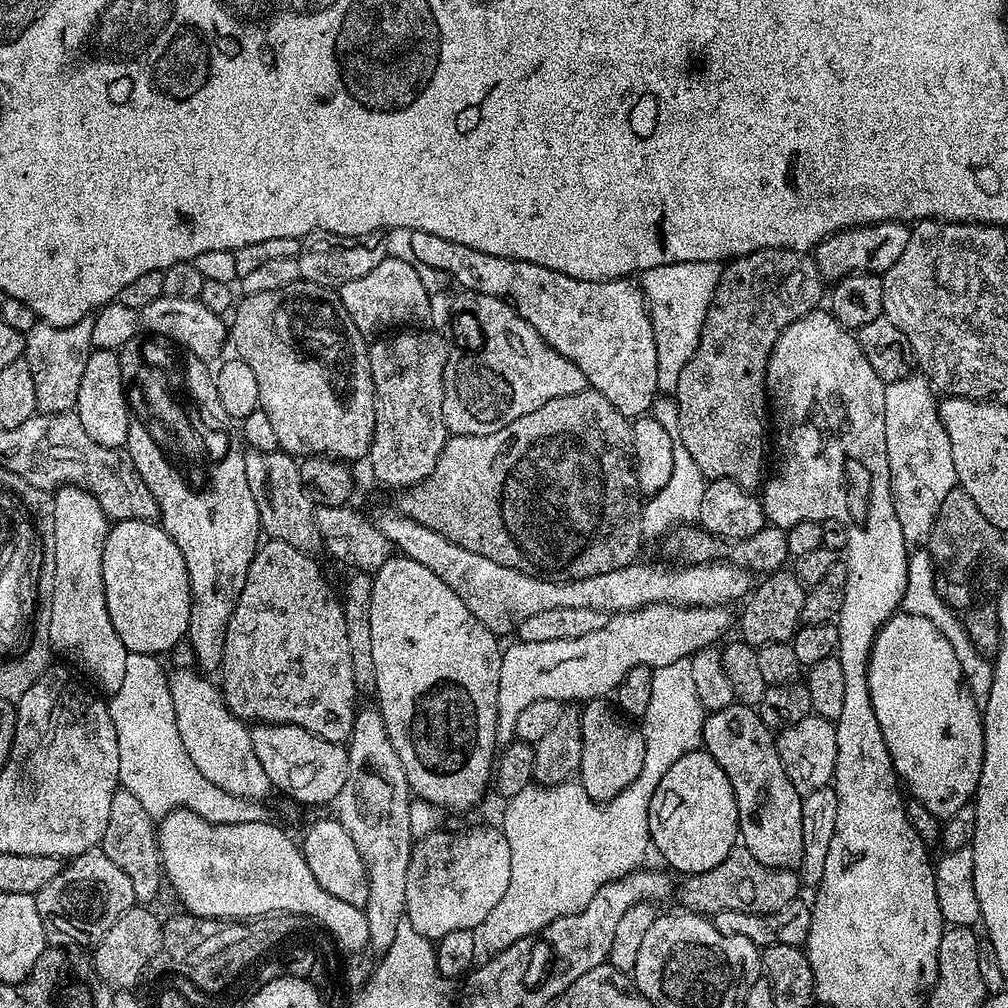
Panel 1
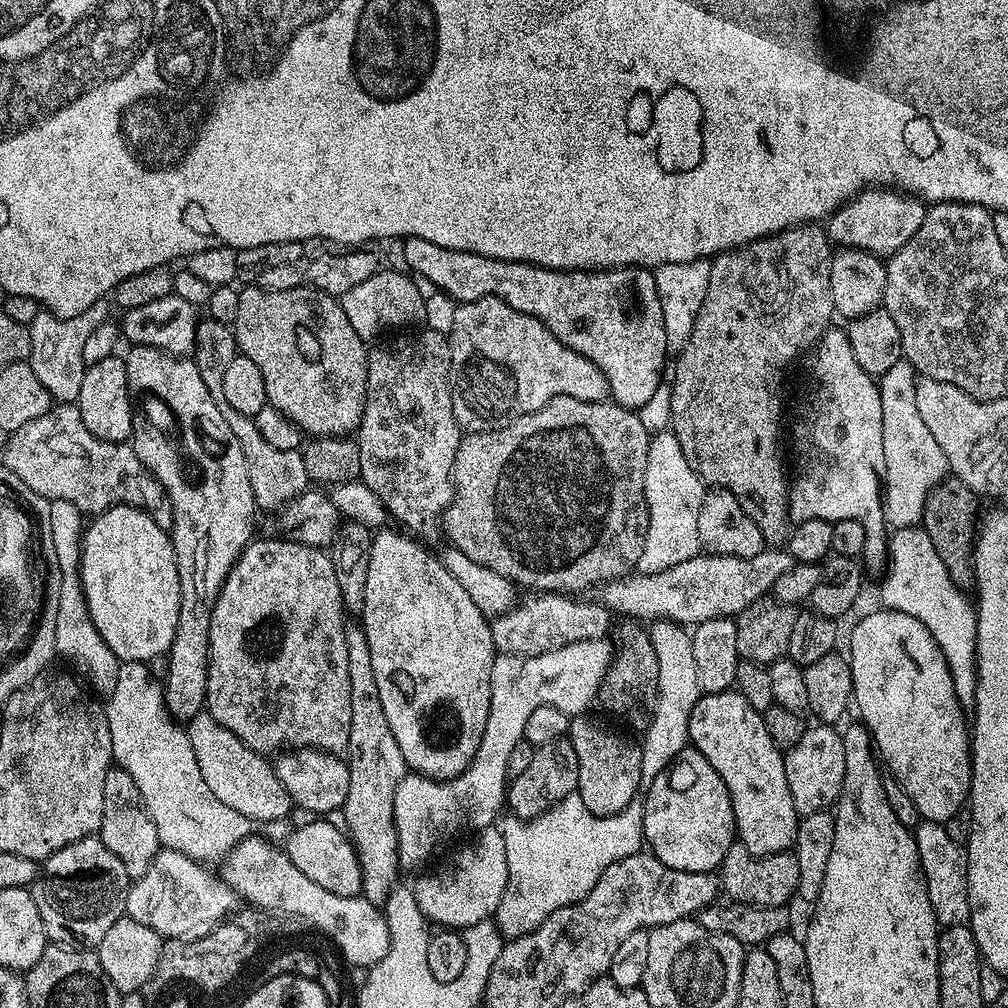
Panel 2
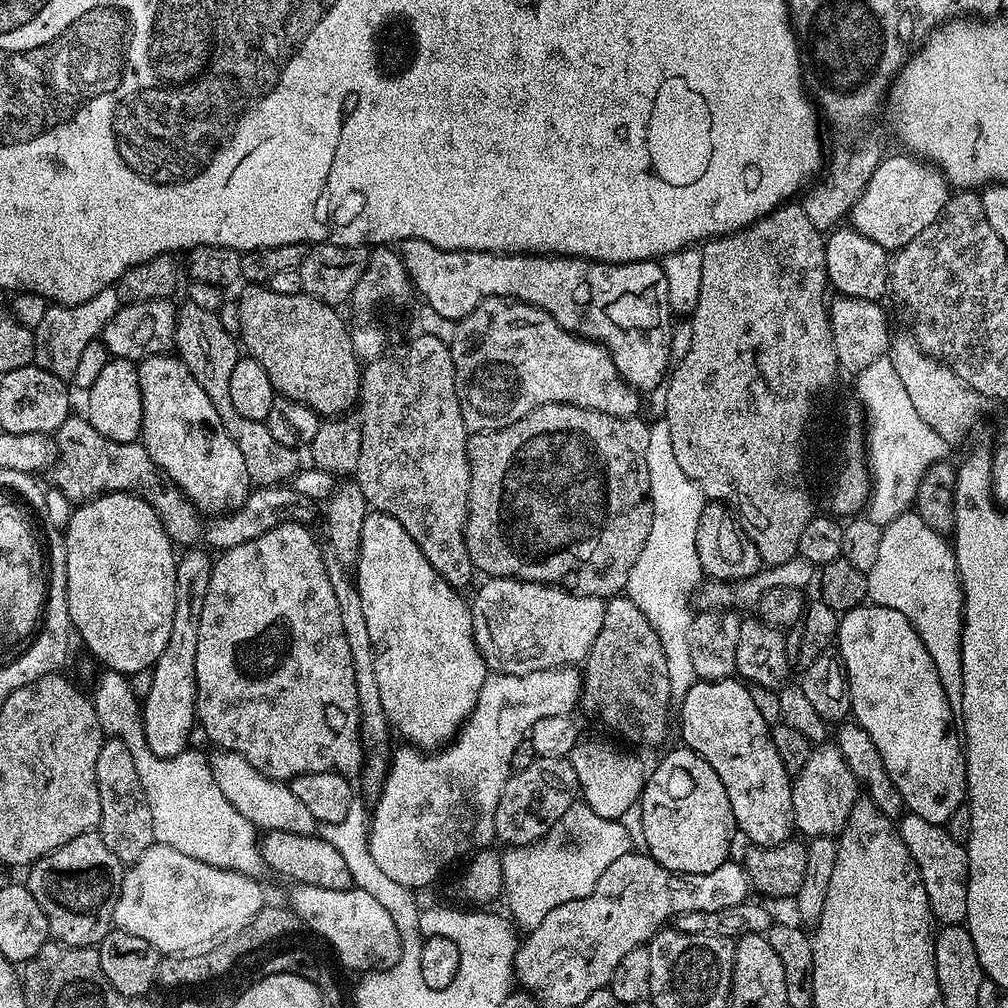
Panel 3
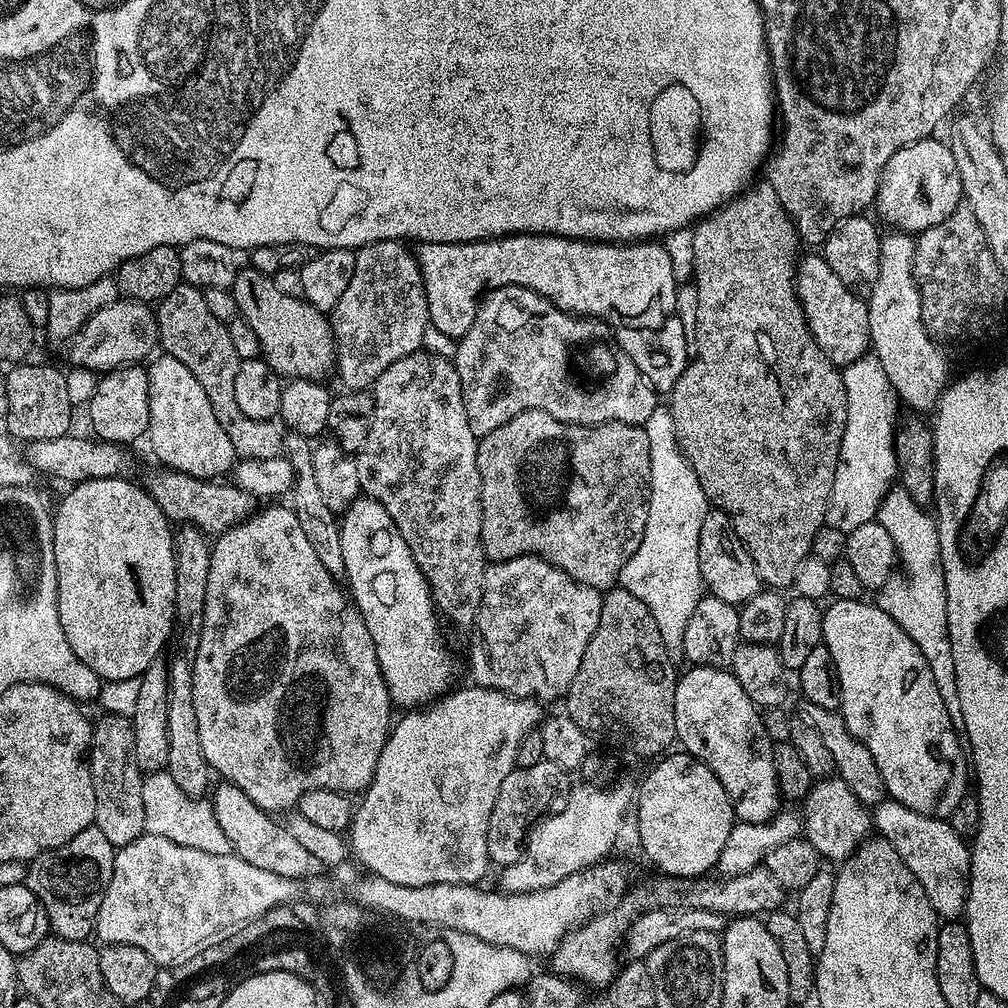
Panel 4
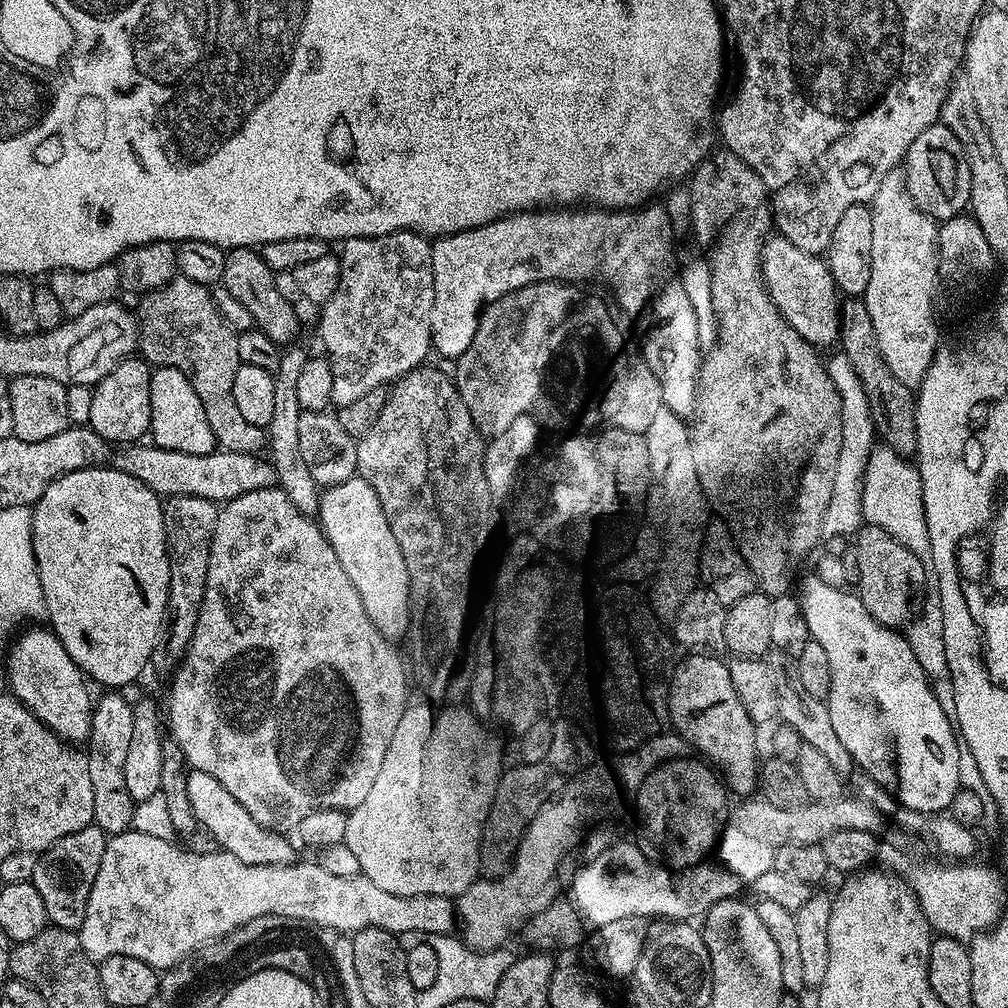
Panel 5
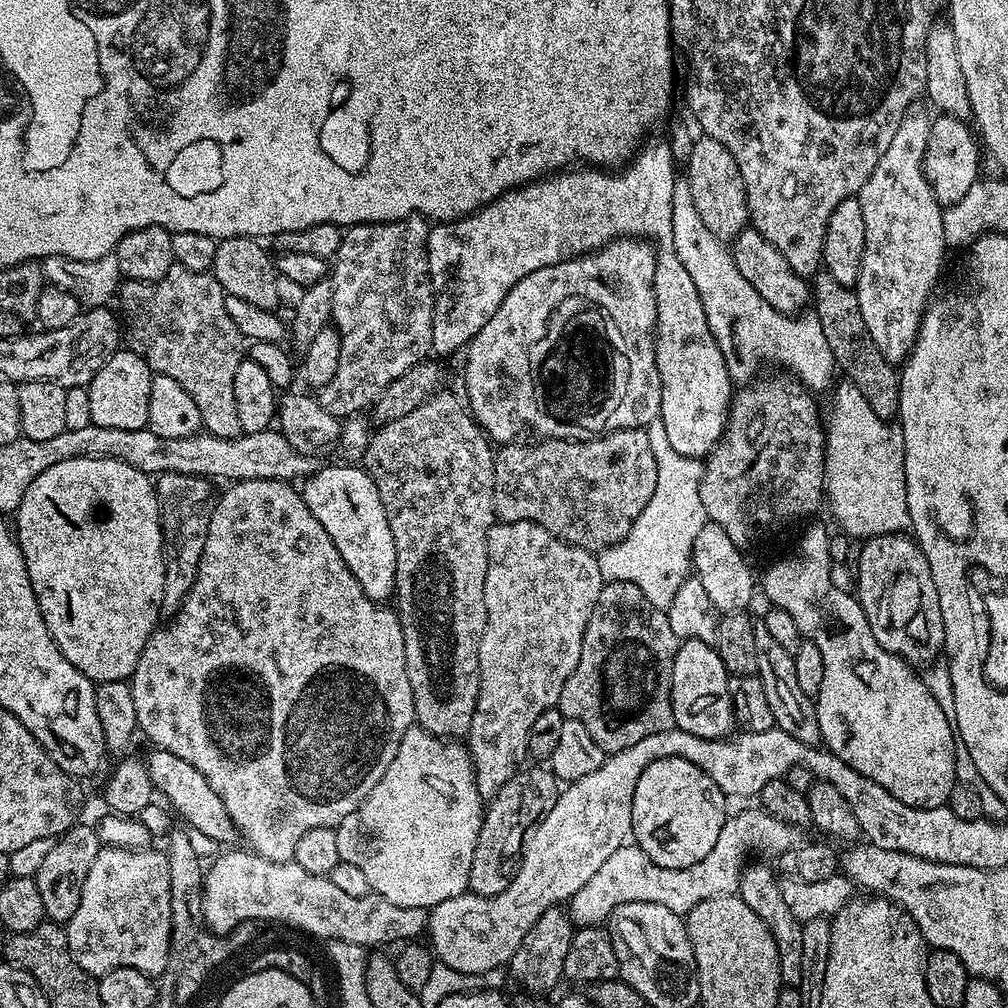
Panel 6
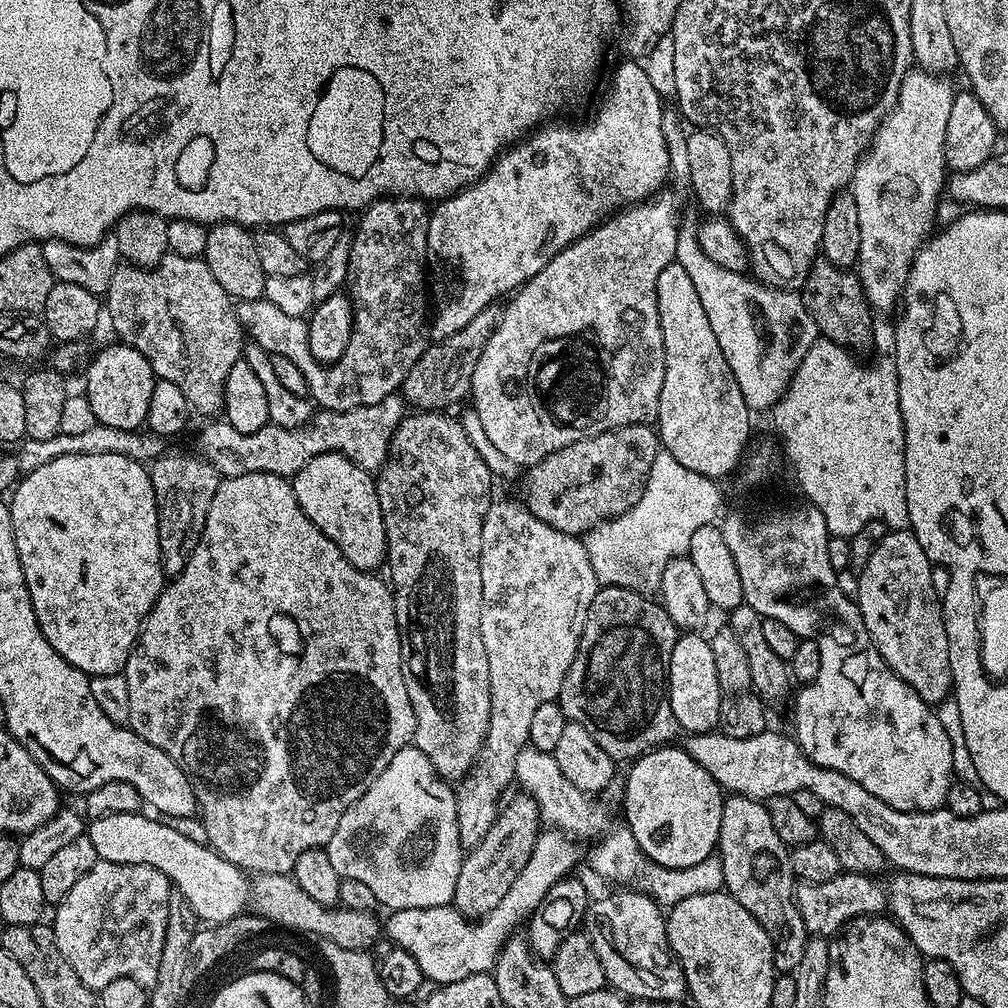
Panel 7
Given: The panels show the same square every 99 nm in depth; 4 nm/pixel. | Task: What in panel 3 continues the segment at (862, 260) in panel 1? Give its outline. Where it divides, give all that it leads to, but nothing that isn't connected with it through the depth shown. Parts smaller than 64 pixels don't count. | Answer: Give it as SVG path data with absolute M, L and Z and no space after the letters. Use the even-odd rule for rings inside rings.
M900 154L904 156L885 155L880 165L874 170L870 182L866 182L866 190L854 202L850 213L850 224L858 230L858 234L866 234L870 242L878 242L878 246L889 250L899 250L906 247L930 222L934 222L942 214L942 210L950 199L950 185L943 172L935 164L927 160L919 159L911 154Z

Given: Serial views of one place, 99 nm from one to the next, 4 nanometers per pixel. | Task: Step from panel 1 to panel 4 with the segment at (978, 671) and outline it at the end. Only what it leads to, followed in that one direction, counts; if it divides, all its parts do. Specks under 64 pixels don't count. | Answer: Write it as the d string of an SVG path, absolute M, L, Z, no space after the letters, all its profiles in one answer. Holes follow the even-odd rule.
M894 486L882 498L876 519L882 526L886 526L886 534L890 534L894 540L898 568L901 573L904 571L904 577L901 580L889 580L875 593L874 603L877 608L890 614L890 618L894 618L894 622L898 622L898 626L910 634L914 646L922 650L930 666L930 674L934 674L938 694L942 694L946 714L950 714L954 730L963 738L966 722L962 718L962 702L958 702L958 682L954 678L954 653L950 651L950 634L946 622L946 578L933 513L925 505L914 502L914 498L910 498L904 488Z

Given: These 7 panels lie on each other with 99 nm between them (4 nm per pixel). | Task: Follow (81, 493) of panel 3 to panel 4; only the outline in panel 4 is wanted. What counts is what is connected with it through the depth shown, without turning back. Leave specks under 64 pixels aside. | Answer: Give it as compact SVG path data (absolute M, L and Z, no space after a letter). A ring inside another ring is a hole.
M160 471L164 472L152 472L142 480L142 487L152 495L154 502L158 502L160 509L168 515L169 521L177 525L191 526L215 538L247 520L253 512L257 511L257 498L246 494L231 482L205 482L185 472Z

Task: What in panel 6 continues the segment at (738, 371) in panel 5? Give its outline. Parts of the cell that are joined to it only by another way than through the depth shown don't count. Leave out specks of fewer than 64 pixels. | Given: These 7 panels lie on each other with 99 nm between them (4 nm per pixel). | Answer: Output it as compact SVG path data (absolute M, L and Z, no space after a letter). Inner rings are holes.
M705 135L695 141L694 150L686 165L686 177L698 213L711 234L716 235L720 241L731 242L743 228L749 227L748 195L742 174L738 170L738 162L734 162L734 154L730 154L730 150L722 146L722 142ZM776 376L773 380L756 378L735 389L732 404L728 407L728 425L715 450L709 452L702 464L700 493L708 520L722 526L734 546L742 550L759 538L760 532L792 524L795 520L807 521L825 503L824 491L824 437L822 408L816 405L817 397L795 379Z

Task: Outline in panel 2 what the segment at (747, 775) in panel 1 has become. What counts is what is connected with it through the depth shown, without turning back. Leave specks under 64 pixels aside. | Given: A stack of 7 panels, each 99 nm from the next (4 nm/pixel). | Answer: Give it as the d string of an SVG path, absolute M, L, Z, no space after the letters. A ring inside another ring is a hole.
M739 690L709 692L701 695L694 710L690 710L688 739L691 747L699 750L701 760L710 762L710 766L718 770L718 778L726 782L726 790L734 806L739 843L744 844L746 850L755 856L773 856L789 851L796 842L798 817L794 810L794 798L790 798L790 786L786 786L784 752L774 742L774 738L770 738L770 730L766 730L762 713L754 710L754 706L750 706L750 702Z

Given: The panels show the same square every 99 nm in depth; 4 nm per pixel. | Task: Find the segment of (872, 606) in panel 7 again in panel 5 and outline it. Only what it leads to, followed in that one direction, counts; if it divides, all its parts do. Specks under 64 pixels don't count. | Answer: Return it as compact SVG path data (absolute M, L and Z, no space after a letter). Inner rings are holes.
M871 522L865 523L860 531L855 533L854 552L855 548L854 588L862 606L866 606L872 617L887 628L900 630L911 624L926 603L924 587L927 586L928 580L930 584L930 576L926 571L925 561L918 559L906 546L902 546L898 538L890 538L886 530L874 526Z

